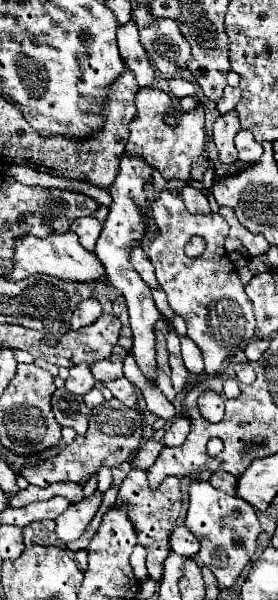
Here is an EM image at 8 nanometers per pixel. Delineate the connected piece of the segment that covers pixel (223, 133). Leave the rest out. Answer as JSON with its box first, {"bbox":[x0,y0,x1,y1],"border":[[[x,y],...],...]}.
{"bbox":[213,110,241,164],"border":[[[231,110],[227,114],[221,114],[213,122],[213,142],[219,152],[219,162],[221,164],[233,164],[237,162],[237,150],[233,144],[235,134],[241,130],[237,110]]]}

